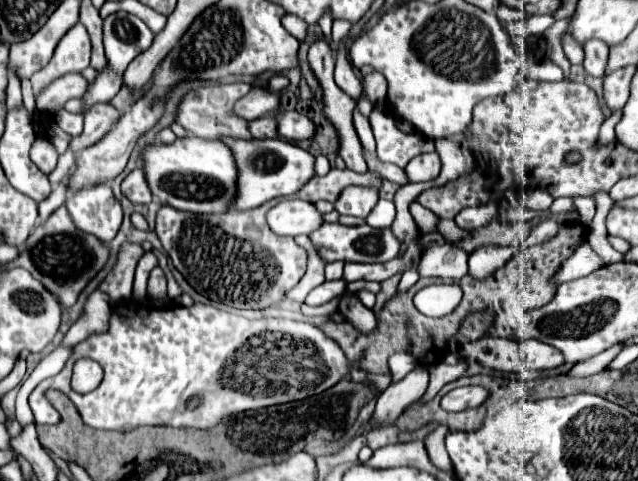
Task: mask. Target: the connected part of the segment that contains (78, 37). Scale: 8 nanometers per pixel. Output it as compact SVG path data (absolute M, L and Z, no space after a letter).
M75 24L57 44L51 62L31 76L33 94L37 96L47 84L67 72L83 72L89 66L91 56L91 42L83 24Z

